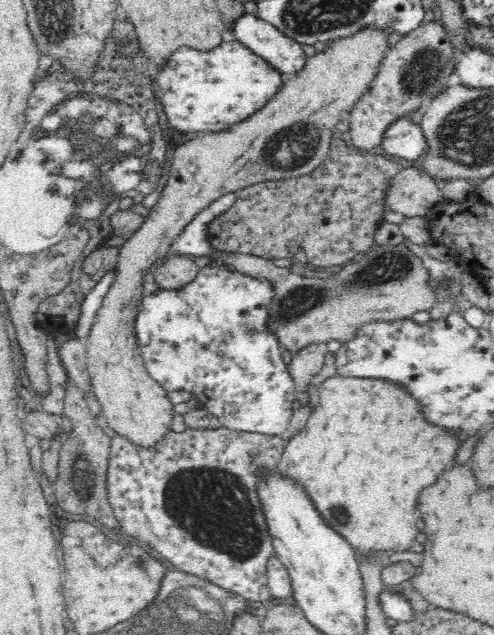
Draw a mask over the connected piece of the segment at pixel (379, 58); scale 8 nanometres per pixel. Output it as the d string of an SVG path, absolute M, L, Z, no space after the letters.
M364 25L360 31L348 37L330 40L322 51L316 52L312 57L306 56L304 67L296 71L294 77L286 78L280 91L258 113L238 125L232 125L226 131L208 133L174 151L169 178L160 193L160 199L144 214L142 227L123 239L116 265L116 279L98 310L94 325L83 339L93 392L100 403L101 415L114 434L126 437L136 447L152 449L165 439L168 431L172 431L172 413L178 410L168 399L166 389L147 374L136 345L133 327L138 303L144 295L142 275L149 272L152 265L168 253L173 239L184 231L197 213L215 199L261 181L293 178L314 171L330 152L335 137L332 131L336 129L338 121L346 118L368 90L370 83L374 82L390 49L388 39L392 33L391 27Z

